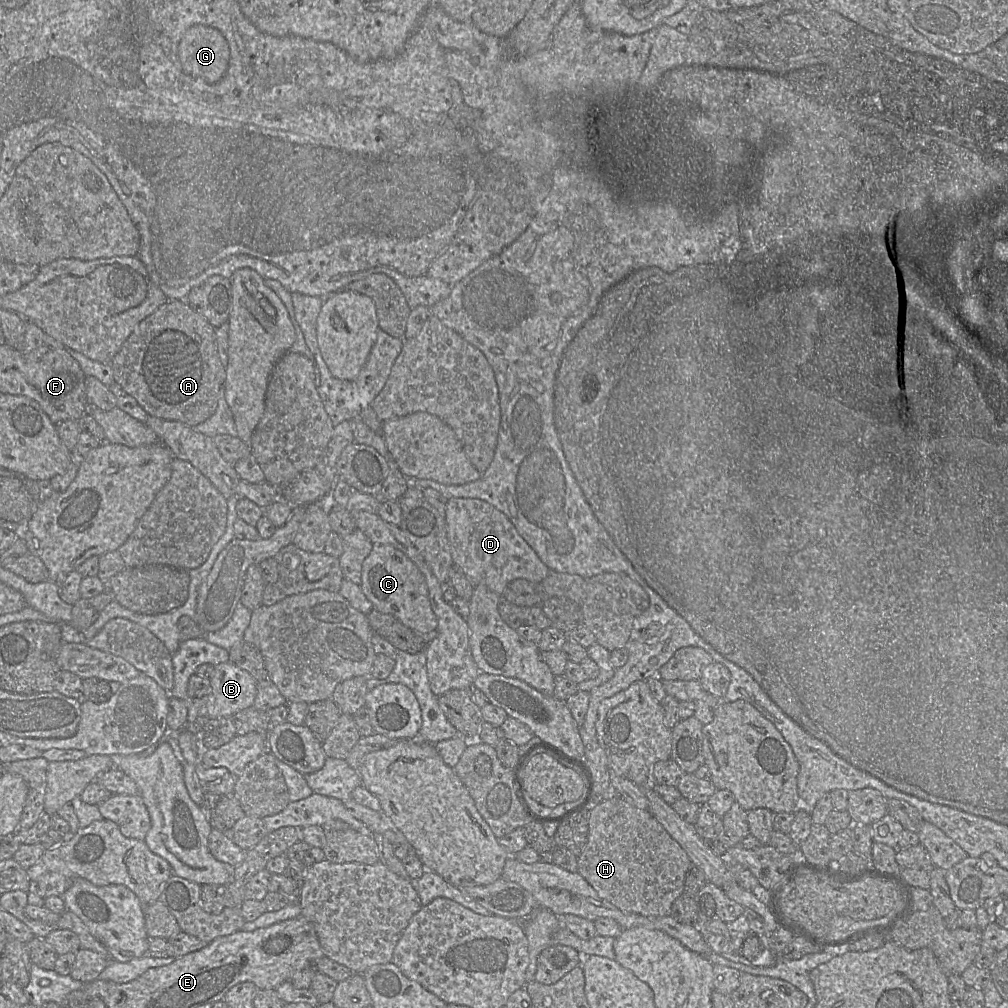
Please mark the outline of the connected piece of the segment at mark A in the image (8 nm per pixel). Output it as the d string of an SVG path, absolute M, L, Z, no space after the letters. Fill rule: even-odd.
M168 300L142 320L110 363L114 381L150 415L180 421L194 427L216 411L219 391L224 386L226 370L218 355L215 328L186 300Z

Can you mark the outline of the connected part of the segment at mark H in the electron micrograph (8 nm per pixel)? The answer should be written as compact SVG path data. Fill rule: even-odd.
M613 794L589 809L588 827L588 841L578 857L578 873L598 895L624 912L669 916L672 903L684 893L684 879L692 863L651 812Z

